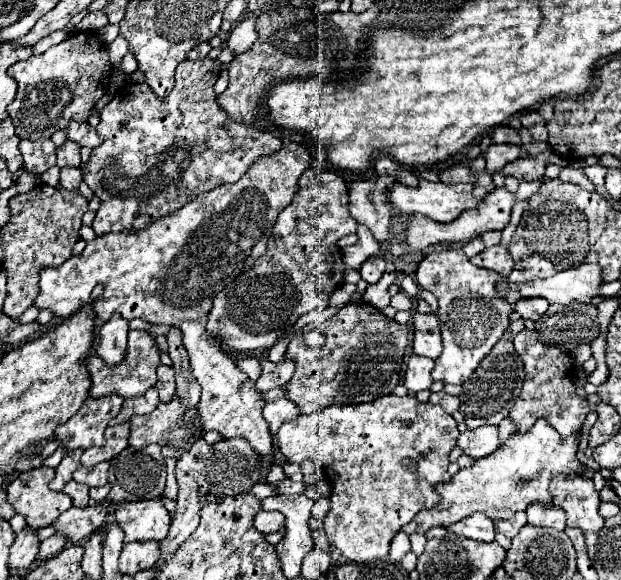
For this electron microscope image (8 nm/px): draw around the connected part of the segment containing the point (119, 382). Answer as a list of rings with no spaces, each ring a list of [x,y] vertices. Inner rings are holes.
[[[130,330],[128,352],[120,364],[116,364],[116,366],[102,364],[102,358],[92,354],[86,360],[86,366],[88,366],[90,376],[92,376],[90,398],[100,398],[100,396],[110,396],[110,394],[130,398],[130,396],[144,394],[146,390],[150,390],[156,384],[156,368],[160,366],[160,352],[158,352],[154,338],[146,330]]]

